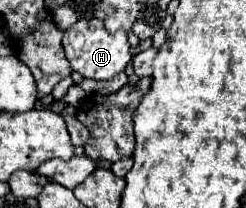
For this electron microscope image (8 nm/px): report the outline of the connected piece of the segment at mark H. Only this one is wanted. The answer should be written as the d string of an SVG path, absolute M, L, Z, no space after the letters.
M81 18L71 28L67 28L63 32L63 50L71 68L83 78L93 80L109 80L115 74L123 72L125 66L131 62L131 46L127 42L127 32L119 30L117 34L109 34L99 18Z

